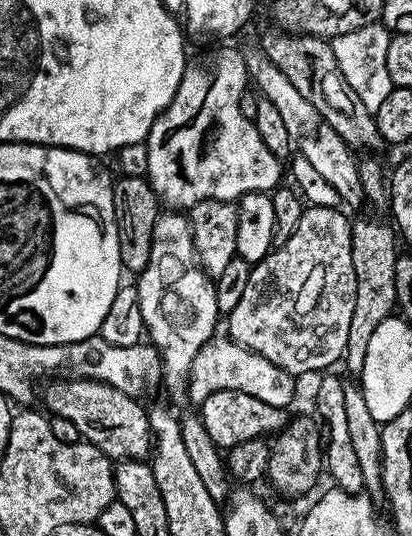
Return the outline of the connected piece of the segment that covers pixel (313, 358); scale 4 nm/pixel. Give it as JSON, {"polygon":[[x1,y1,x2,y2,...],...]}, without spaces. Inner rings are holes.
{"polygon":[[308,206,303,212,297,229,293,229,289,241,278,244,267,258,252,266,251,272,249,273,249,285,245,285,245,294,241,296,241,301,237,304,237,309,233,309,230,315,226,316,226,334,237,345,241,345,245,349,249,349,253,353,265,357,265,361,273,361,273,365,285,369,293,377,307,375,310,371,319,371,318,373,323,373,328,369,334,368,331,366,333,366,338,359,340,362,340,360,344,358,347,342,349,341,349,321,353,318,353,301,357,301,357,281,353,277,351,223,349,219,346,219,346,217,339,212,339,209,335,207]]}

